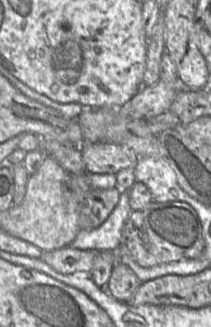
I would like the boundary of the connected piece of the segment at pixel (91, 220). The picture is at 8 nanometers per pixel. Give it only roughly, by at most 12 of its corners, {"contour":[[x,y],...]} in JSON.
{"contour":[[69,174],[81,230],[106,221],[117,188],[98,189],[89,175]]}

